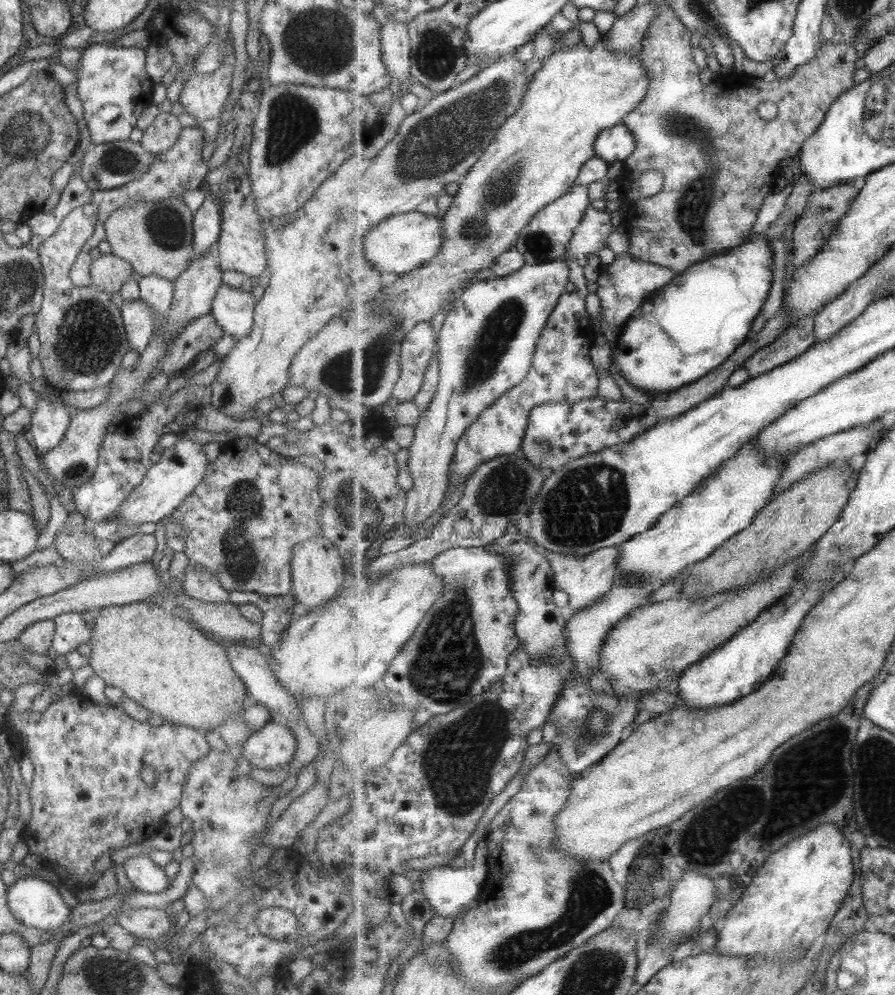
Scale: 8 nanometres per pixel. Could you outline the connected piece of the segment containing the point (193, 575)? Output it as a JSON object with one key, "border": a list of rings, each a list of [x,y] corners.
{"border":[[[189,564],[185,568],[182,590],[187,596],[201,602],[214,603],[227,601],[228,592],[219,585],[209,572]]]}

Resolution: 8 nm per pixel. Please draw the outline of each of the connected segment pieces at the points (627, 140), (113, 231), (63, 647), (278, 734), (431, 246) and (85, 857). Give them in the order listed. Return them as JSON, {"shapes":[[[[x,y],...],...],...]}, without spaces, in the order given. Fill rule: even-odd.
{"shapes":[[[[622,122],[602,130],[596,140],[596,156],[607,162],[627,160],[636,149],[636,139]]],[[[181,196],[116,208],[105,219],[104,234],[110,253],[129,262],[136,277],[157,275],[173,282],[193,260],[192,213]]],[[[64,612],[52,618],[52,621],[54,622],[52,648],[57,655],[67,654],[90,639],[89,628],[81,618],[81,613]]],[[[271,720],[252,732],[241,749],[251,767],[267,770],[286,768],[296,751],[296,740],[285,725]]],[[[415,210],[385,219],[371,230],[365,236],[364,255],[386,277],[408,275],[431,261],[440,252],[444,241],[444,221],[441,216],[429,216]]],[[[70,693],[61,696],[58,700],[51,700],[47,708],[43,712],[33,712],[33,710],[25,710],[25,712],[11,712],[9,716],[5,716],[3,723],[3,731],[11,742],[16,740],[20,743],[19,751],[27,754],[33,766],[33,776],[30,786],[28,787],[29,802],[31,804],[31,813],[29,821],[24,826],[21,834],[21,840],[27,846],[28,852],[36,854],[41,860],[51,860],[57,862],[62,868],[65,868],[65,877],[75,879],[79,884],[93,884],[101,874],[93,868],[93,863],[97,856],[108,850],[117,850],[120,846],[131,844],[131,842],[141,843],[148,838],[157,834],[157,832],[165,826],[163,816],[178,806],[181,796],[181,787],[183,786],[186,772],[189,767],[208,753],[209,745],[205,741],[205,736],[197,729],[177,724],[174,722],[163,722],[160,726],[151,726],[147,721],[139,722],[131,718],[123,712],[118,706],[101,706],[91,702],[87,696],[80,693]],[[144,766],[150,766],[155,769],[158,779],[151,786],[147,786],[141,782],[139,778],[139,769]]]]}

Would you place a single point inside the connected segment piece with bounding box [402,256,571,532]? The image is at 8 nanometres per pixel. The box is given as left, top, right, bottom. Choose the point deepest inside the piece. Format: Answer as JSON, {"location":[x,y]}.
{"location":[487,344]}

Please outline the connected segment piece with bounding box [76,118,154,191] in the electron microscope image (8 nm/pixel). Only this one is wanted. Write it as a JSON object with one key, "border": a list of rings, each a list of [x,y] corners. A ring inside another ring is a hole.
{"border":[[[80,118],[76,121],[80,130],[78,147],[82,150],[83,157],[79,166],[79,176],[90,190],[107,190],[108,187],[121,186],[137,178],[142,172],[149,170],[154,159],[154,154],[147,152],[138,142],[130,139],[93,144],[86,127],[86,121]]]}

